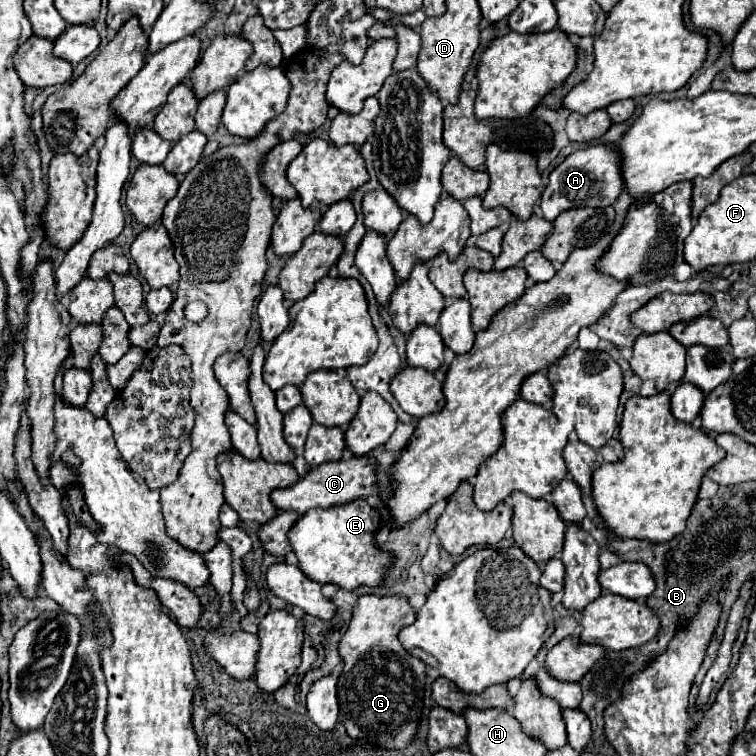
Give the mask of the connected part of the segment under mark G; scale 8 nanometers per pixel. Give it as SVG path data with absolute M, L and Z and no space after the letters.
M364 595L358 599L350 627L338 645L344 661L342 673L336 669L332 675L314 683L308 693L308 717L322 731L330 731L336 725L340 701L344 727L352 739L364 739L384 749L404 749L414 741L424 709L426 665L412 657L398 641L400 629L414 623L414 619L412 605L404 597Z

